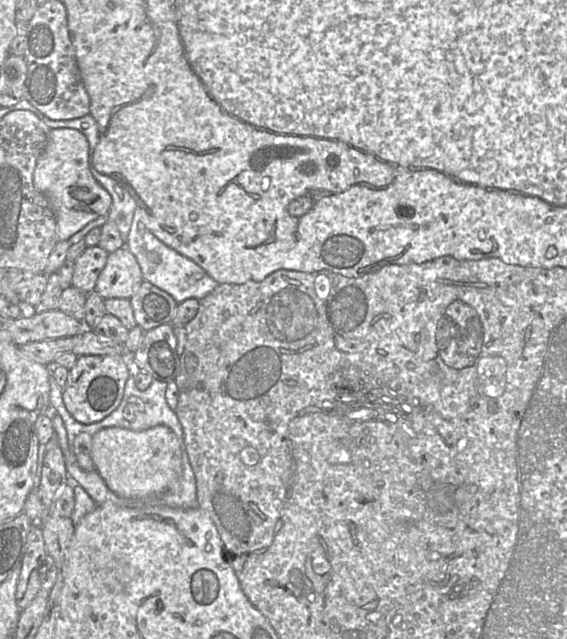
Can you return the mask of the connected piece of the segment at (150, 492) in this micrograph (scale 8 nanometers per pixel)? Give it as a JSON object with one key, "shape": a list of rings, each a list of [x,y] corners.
{"shape":[[[159,425],[135,432],[120,427],[103,428],[92,436],[91,459],[107,487],[124,499],[152,499],[178,483],[181,451],[175,434]]]}

